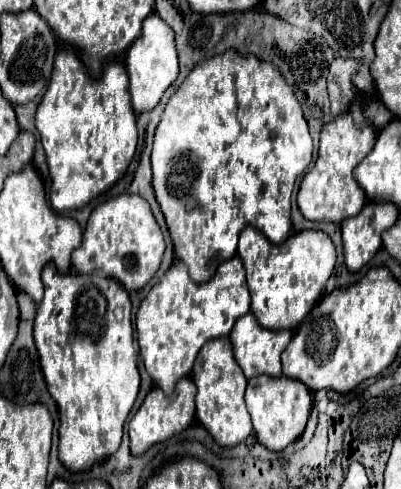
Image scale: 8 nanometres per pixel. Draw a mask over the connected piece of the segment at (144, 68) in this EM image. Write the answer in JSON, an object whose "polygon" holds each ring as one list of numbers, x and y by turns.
{"polygon":[[147,16,141,36,133,42,133,46,127,50,127,74,129,74,129,94,131,104,135,112,147,112,157,106,163,92,175,82,179,74,177,64,177,52,175,52,175,38,173,30,157,16]]}

